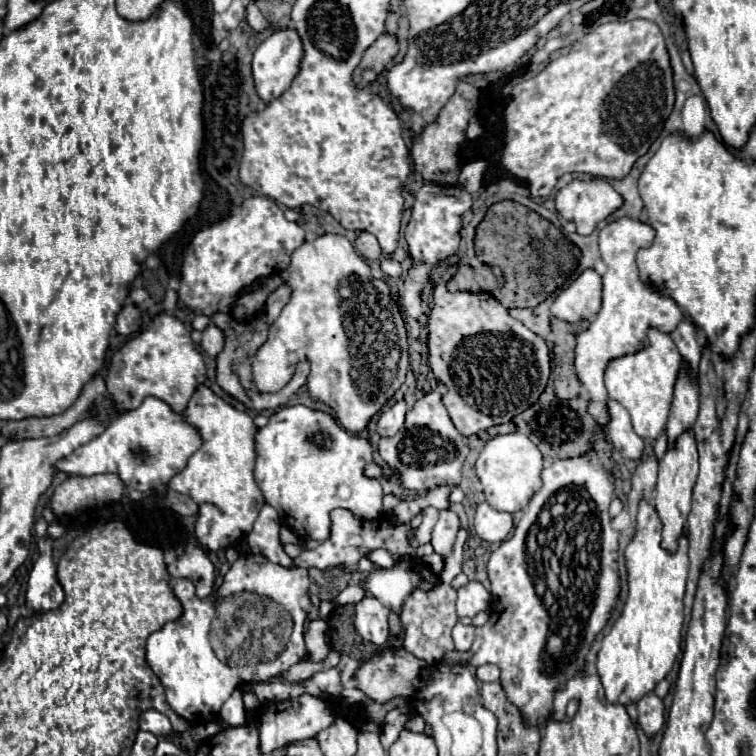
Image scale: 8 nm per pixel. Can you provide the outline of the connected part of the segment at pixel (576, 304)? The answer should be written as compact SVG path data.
M585 270L569 288L553 302L551 314L565 322L593 318L601 308L601 276L595 270Z

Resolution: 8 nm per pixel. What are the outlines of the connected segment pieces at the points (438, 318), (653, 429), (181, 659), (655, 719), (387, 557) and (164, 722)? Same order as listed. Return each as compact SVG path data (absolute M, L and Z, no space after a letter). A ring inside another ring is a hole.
M443 284L433 290L433 310L429 312L429 366L439 382L447 386L443 402L455 428L463 436L473 436L495 424L511 422L517 414L537 402L549 380L549 348L541 336L507 314L499 302L487 292L449 292Z
M655 328L649 330L649 340L643 350L609 362L605 370L605 388L611 400L617 400L627 408L637 436L655 440L663 434L677 382L677 370L681 370L681 354L677 346L669 334L663 334Z
M245 554L231 564L221 588L215 592L215 598L197 598L195 584L185 578L173 582L173 592L183 604L183 616L175 622L167 622L161 630L147 638L147 662L165 686L169 706L191 728L215 720L219 716L219 708L237 686L267 682L307 658L303 630L307 612L311 610L311 600L309 574L305 568L287 570L269 562L261 554Z
M649 692L645 698L641 698L637 702L637 710L639 710L639 726L641 730L653 738L665 724L665 708L661 698L657 698L655 692Z
M373 550L373 552L369 554L369 558L371 558L373 564L377 564L379 568L389 568L389 566L395 564L395 560L391 558L391 554L389 554L387 550Z
M147 710L147 712L143 712L143 714L139 716L139 726L141 726L141 730L147 730L147 732L151 732L151 734L155 734L155 736L169 736L169 734L175 732L175 730L171 728L169 718L167 718L165 714L157 712L157 710Z

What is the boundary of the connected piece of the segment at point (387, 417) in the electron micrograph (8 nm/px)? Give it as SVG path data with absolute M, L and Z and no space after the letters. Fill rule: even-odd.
M399 400L389 410L385 410L381 414L381 418L377 420L377 432L379 432L379 436L393 436L393 434L397 434L397 430L405 422L405 412L407 412L405 400Z

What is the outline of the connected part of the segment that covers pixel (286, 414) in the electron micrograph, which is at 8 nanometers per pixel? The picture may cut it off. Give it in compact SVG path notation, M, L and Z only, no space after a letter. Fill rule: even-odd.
M303 404L279 408L271 414L267 426L259 428L255 452L255 480L265 502L277 510L281 524L291 528L303 540L313 538L323 542L329 538L329 512L333 508L347 508L361 520L377 520L383 514L381 484L377 478L367 478L363 474L365 466L373 462L371 442L345 430L323 410L313 410ZM317 432L327 432L331 444L319 448L313 442Z

